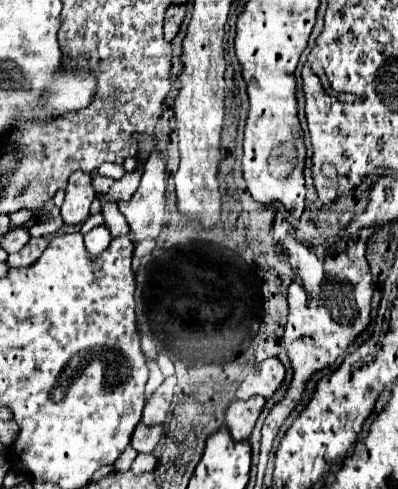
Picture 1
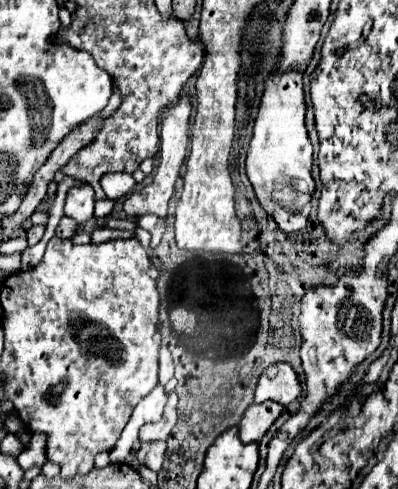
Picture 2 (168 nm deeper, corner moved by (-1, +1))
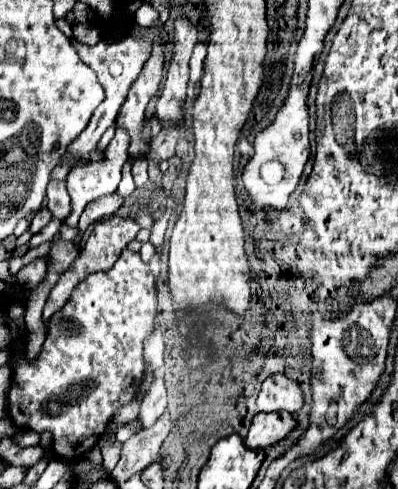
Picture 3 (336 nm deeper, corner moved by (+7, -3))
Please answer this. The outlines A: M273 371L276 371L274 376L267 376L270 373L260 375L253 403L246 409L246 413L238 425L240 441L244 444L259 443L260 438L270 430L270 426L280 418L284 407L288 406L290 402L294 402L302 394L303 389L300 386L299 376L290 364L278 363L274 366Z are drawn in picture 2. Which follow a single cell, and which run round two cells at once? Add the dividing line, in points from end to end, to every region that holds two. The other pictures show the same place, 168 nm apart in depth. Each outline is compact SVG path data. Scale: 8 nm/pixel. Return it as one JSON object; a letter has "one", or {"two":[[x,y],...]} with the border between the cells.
{"A":{"two":[[252,403],[261,403],[270,399],[284,406]]}}

